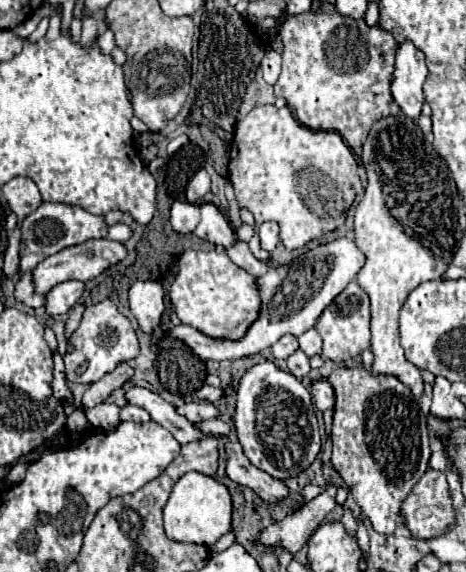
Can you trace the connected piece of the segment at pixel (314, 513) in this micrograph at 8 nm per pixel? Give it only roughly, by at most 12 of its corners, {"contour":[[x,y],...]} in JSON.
{"contour":[[339,486],[263,530],[257,542],[297,554],[335,508]]}

